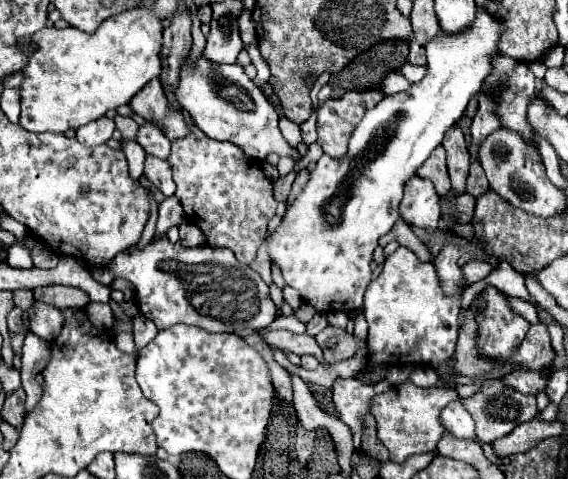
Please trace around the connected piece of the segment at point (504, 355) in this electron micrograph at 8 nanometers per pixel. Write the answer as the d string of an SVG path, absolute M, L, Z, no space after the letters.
M486 286L480 298L486 302L486 310L478 314L478 348L482 350L482 358L508 362L514 346L526 336L530 322L516 314L508 304L508 296L494 286Z

